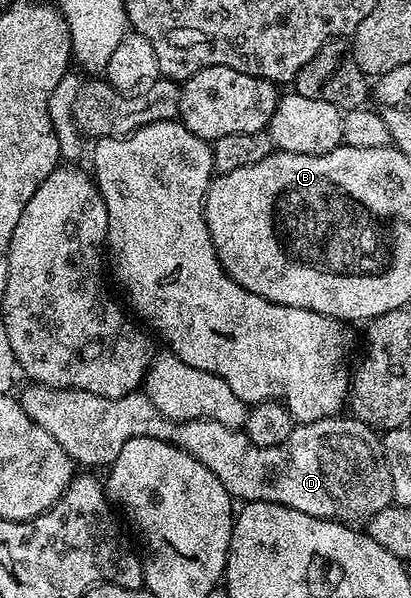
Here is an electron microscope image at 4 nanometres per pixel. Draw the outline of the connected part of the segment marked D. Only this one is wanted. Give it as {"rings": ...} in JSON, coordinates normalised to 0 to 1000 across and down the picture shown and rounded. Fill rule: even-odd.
{"rings":[[[90,640],[66,642],[66,651],[49,657],[49,669],[58,687],[156,754],[182,774],[200,778],[248,778],[263,781],[292,761],[302,741],[311,734],[389,734],[414,744],[438,747],[477,774],[496,774],[535,808],[557,821],[562,833],[582,839],[601,838],[659,838],[674,844],[689,844],[703,851],[730,855],[740,861],[786,865],[793,871],[830,871],[835,875],[888,875],[912,865],[925,855],[951,849],[959,838],[959,816],[954,814],[954,794],[934,761],[927,729],[900,712],[881,704],[869,704],[856,694],[825,694],[820,697],[791,697],[766,704],[737,704],[718,709],[710,727],[691,734],[672,747],[623,747],[613,734],[589,717],[545,714],[545,707],[526,707],[489,697],[465,704],[421,704],[389,687],[360,667],[353,656],[328,654],[299,664],[255,664],[253,661],[224,661],[224,654],[195,654],[192,651],[129,651],[114,644]]]}

